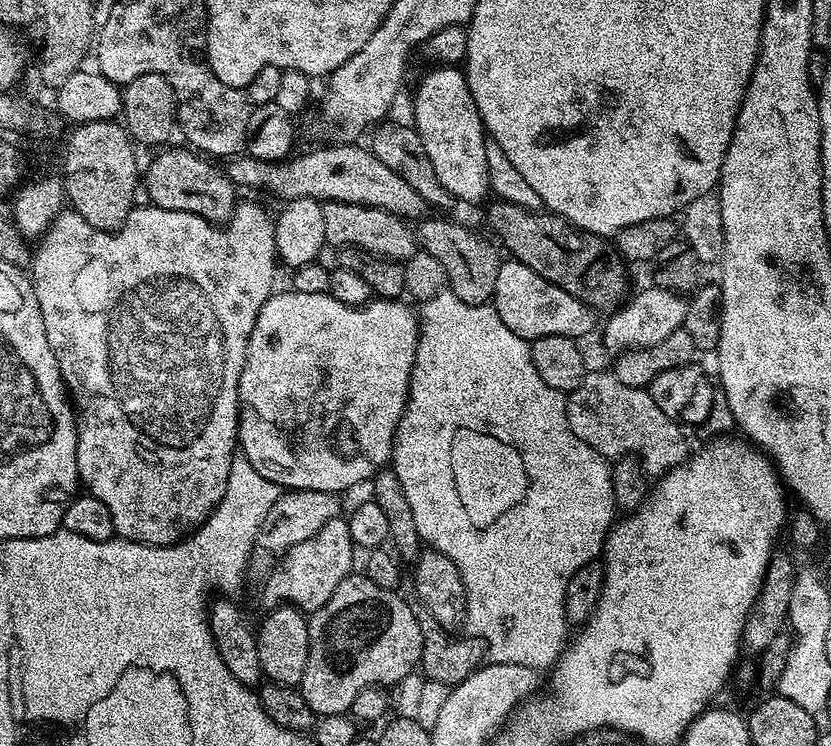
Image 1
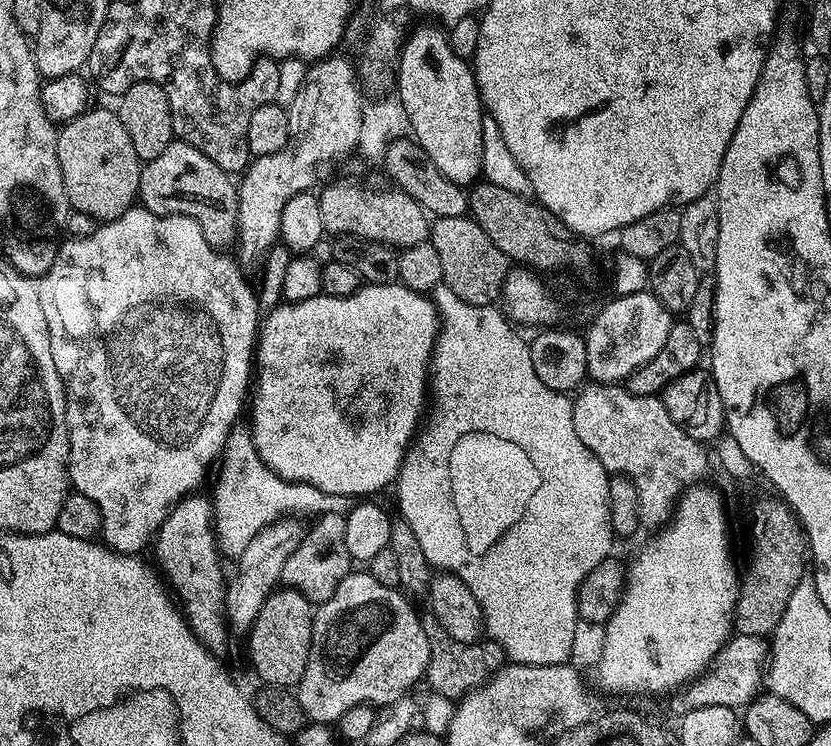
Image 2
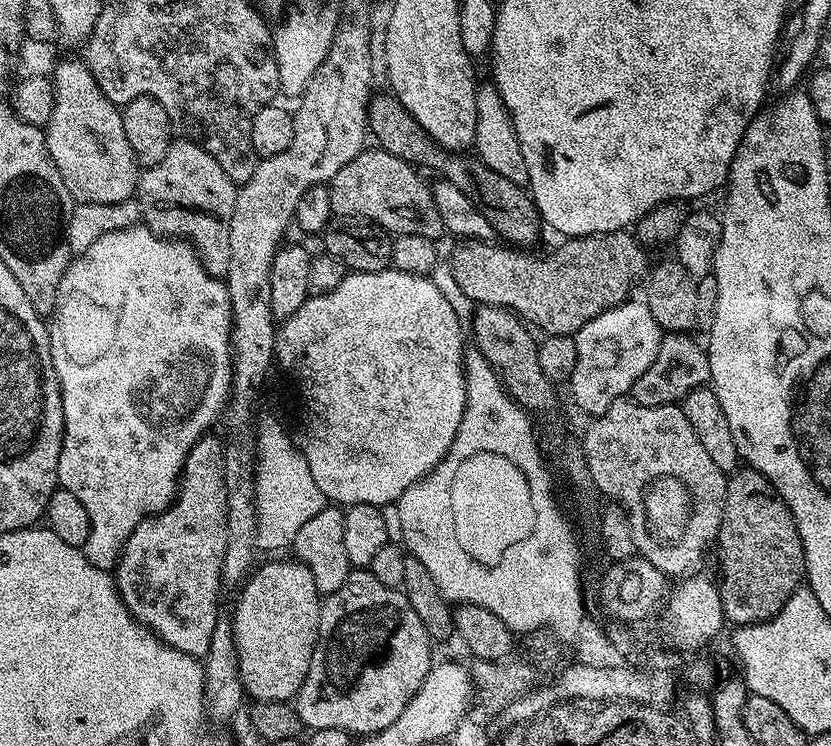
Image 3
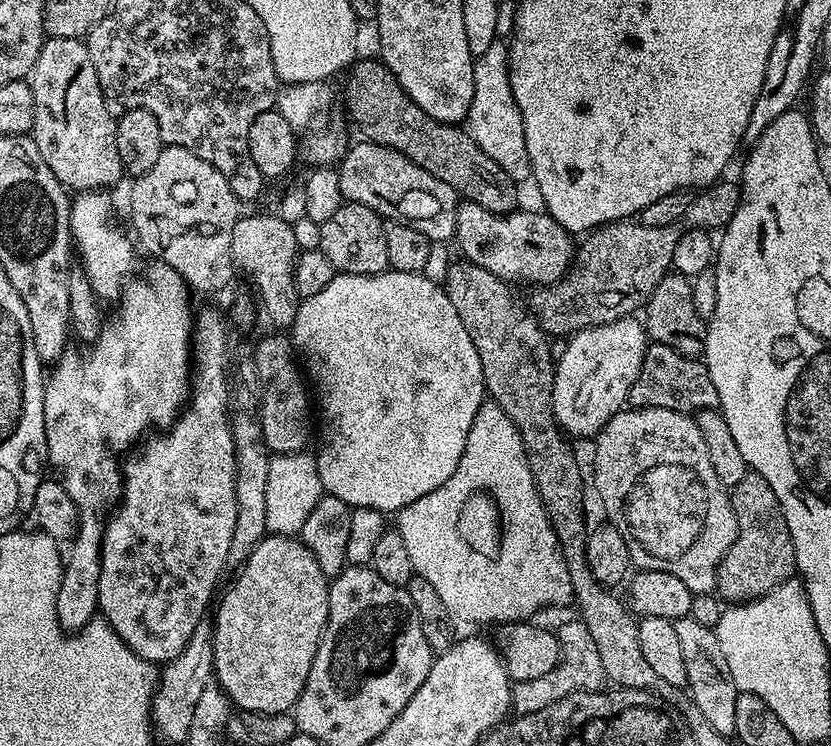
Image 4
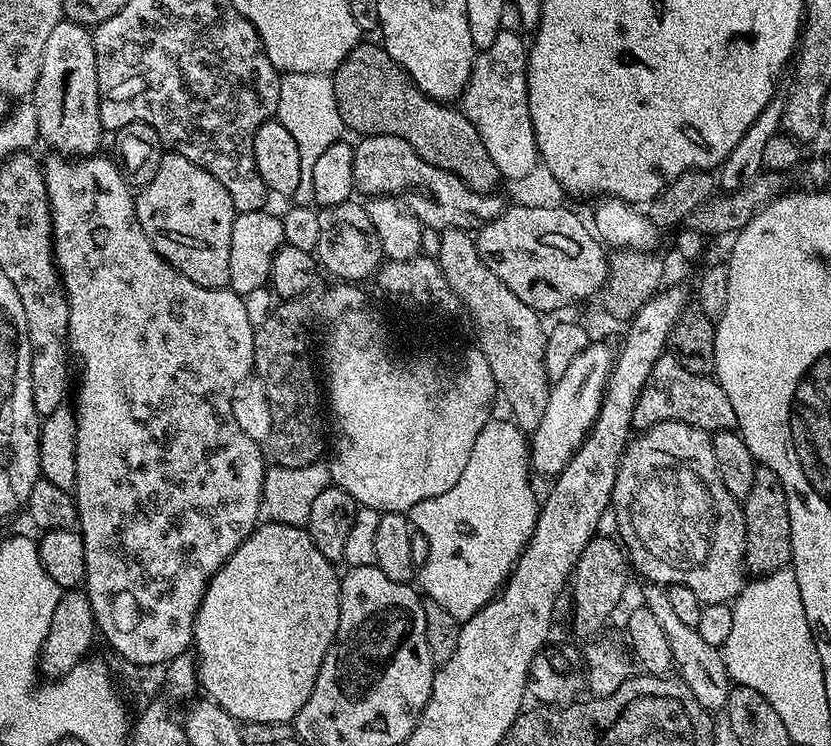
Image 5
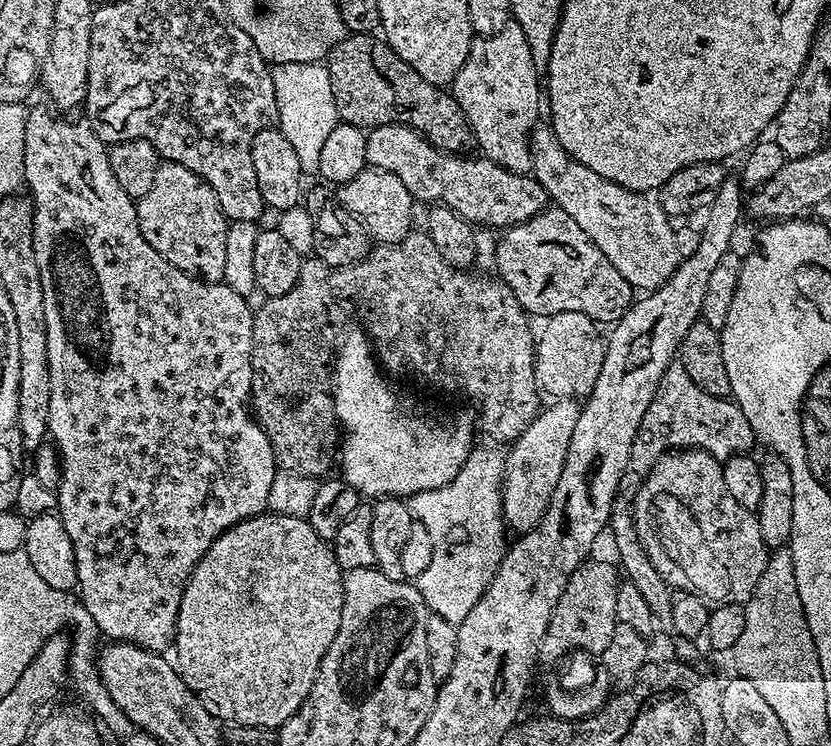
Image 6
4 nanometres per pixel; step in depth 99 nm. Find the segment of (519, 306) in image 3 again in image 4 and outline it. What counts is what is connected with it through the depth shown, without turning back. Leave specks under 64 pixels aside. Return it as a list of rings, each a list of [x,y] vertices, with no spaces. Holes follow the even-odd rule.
[[[721,178],[715,184],[709,184],[699,194],[692,196],[690,206],[686,206],[686,214],[679,224],[670,226],[646,226],[635,219],[616,220],[612,224],[605,224],[583,237],[584,245],[577,247],[574,252],[572,267],[568,269],[558,282],[537,287],[532,296],[530,312],[537,323],[549,337],[564,336],[571,338],[576,332],[584,328],[593,328],[599,324],[609,324],[621,320],[624,316],[632,316],[645,307],[649,298],[654,294],[658,284],[662,282],[672,268],[674,248],[678,245],[685,229],[703,228],[720,230],[734,218],[734,210],[740,205],[741,187],[735,179]]]

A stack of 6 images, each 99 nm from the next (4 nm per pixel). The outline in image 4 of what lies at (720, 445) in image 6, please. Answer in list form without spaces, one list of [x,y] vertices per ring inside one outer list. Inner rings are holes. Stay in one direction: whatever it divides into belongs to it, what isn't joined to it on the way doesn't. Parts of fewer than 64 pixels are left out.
[[[649,343],[642,370],[638,370],[638,378],[634,378],[634,386],[628,391],[628,404],[633,408],[661,408],[695,414],[703,408],[716,408],[718,405],[718,390],[714,390],[714,382],[708,373],[708,367],[703,359],[684,356],[669,345]]]

